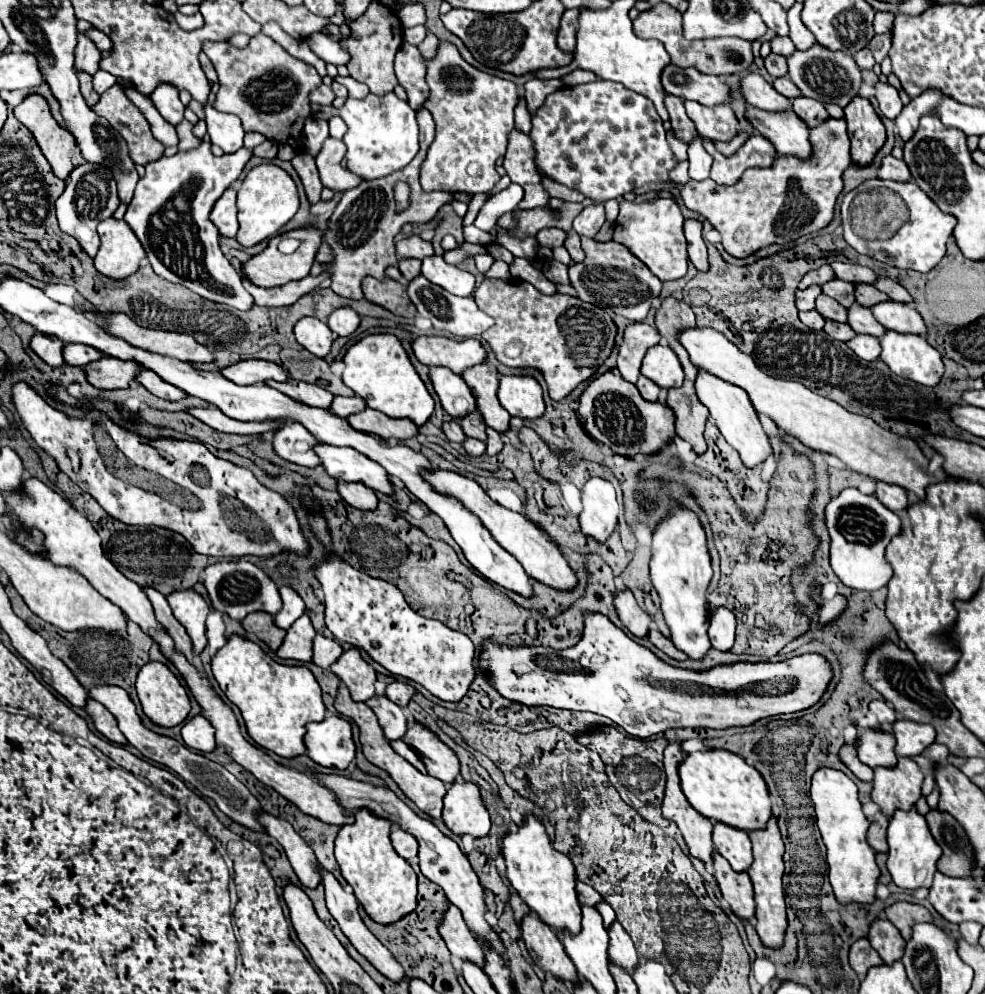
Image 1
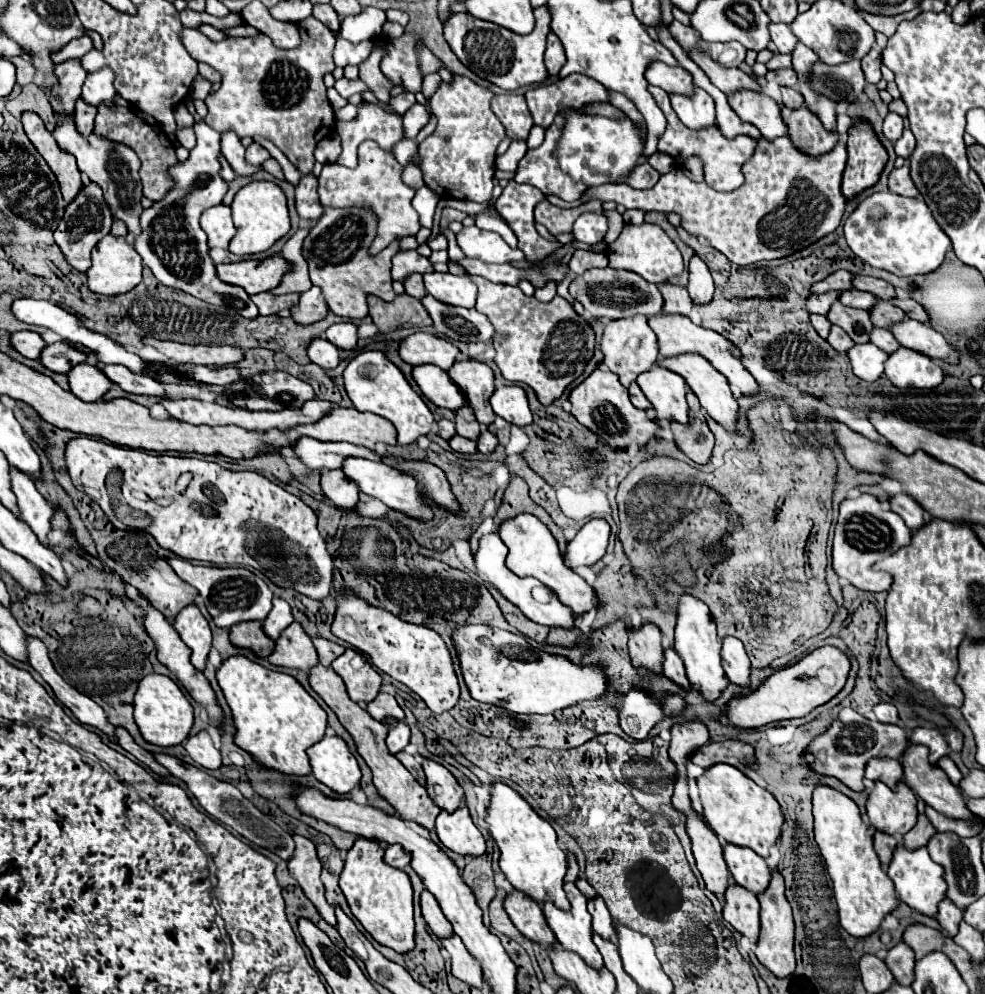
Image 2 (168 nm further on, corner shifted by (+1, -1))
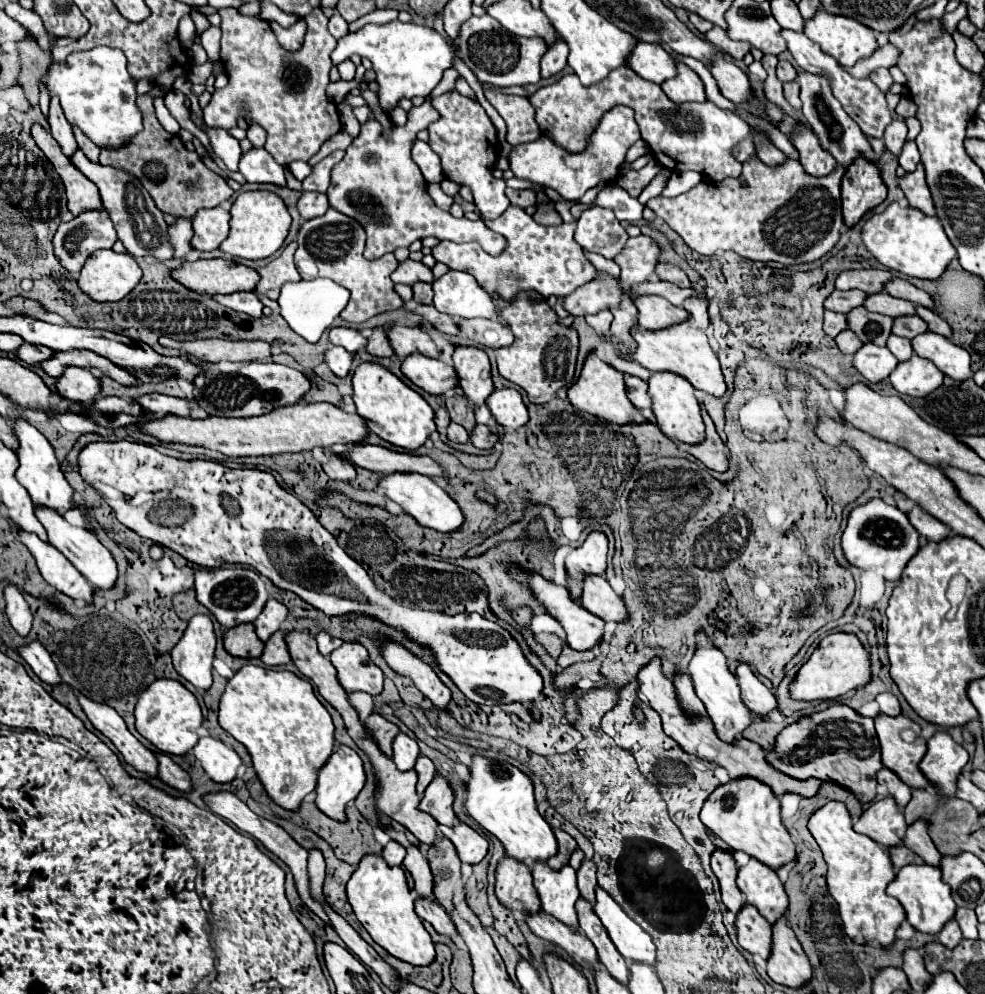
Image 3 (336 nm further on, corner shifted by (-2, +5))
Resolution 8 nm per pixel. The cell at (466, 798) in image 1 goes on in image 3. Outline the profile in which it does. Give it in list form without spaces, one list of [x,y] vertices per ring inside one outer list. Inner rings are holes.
[[[458,822],[456,826],[438,826],[440,832],[454,844],[458,856],[462,862],[468,864],[478,864],[486,852],[488,852],[488,842],[482,834],[478,834],[474,828],[470,828],[464,822]]]

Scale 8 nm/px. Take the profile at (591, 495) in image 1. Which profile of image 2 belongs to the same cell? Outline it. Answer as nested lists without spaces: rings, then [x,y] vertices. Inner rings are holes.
[[[601,518],[589,520],[577,536],[567,544],[563,554],[565,566],[577,570],[579,566],[593,566],[597,560],[603,558],[609,540],[609,524]]]

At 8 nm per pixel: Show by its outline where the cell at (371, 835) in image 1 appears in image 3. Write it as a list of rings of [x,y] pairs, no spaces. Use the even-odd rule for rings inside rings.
[[[368,854],[364,860],[360,860],[352,878],[348,880],[346,894],[356,918],[376,944],[414,966],[424,966],[434,960],[434,944],[430,934],[424,930],[422,920],[414,912],[414,894],[408,888],[402,868],[390,868],[382,856]]]

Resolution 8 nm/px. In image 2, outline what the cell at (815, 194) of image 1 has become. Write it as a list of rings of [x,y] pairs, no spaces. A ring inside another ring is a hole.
[[[785,136],[771,142],[761,138],[755,154],[743,164],[745,182],[733,192],[719,192],[705,182],[691,182],[675,168],[649,190],[635,190],[625,182],[603,184],[589,188],[581,200],[599,198],[601,202],[611,200],[643,212],[675,212],[681,216],[681,228],[691,236],[707,238],[711,248],[725,254],[731,262],[747,266],[761,260],[785,258],[835,232],[845,212],[845,198],[841,194],[845,160],[847,150],[843,140],[821,158],[805,158]]]

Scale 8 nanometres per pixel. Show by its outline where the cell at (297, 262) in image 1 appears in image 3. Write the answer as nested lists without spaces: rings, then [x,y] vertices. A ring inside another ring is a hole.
[[[224,258],[184,262],[180,268],[172,270],[172,276],[186,288],[206,294],[256,290],[256,284],[260,280],[260,274],[254,268]]]

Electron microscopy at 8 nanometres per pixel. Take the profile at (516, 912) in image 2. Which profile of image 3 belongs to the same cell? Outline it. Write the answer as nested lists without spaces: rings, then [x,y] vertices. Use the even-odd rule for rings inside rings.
[[[508,856],[496,870],[496,896],[512,912],[522,912],[524,916],[540,912],[540,898],[532,884],[530,868]]]

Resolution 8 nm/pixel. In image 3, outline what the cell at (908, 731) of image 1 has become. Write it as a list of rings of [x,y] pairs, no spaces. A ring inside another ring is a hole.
[[[936,732],[928,740],[928,752],[920,762],[922,774],[938,786],[938,794],[952,798],[956,792],[956,776],[968,762],[968,752],[954,742],[948,732]]]

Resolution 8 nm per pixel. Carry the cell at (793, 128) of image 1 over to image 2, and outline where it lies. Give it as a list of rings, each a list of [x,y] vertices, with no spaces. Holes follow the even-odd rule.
[[[737,90],[727,96],[727,102],[735,114],[753,124],[763,134],[763,138],[773,140],[785,136],[785,122],[781,118],[779,106],[763,92],[759,94],[755,90]]]

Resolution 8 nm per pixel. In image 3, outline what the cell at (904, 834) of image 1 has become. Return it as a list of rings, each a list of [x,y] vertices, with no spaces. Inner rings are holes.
[[[926,862],[924,864],[908,864],[908,866],[900,868],[896,878],[888,884],[886,892],[900,900],[900,904],[906,910],[908,922],[920,932],[938,934],[942,930],[942,926],[956,912],[956,904],[954,904],[954,900],[950,896],[950,886],[942,880],[940,868],[932,866],[932,864],[926,864]]]

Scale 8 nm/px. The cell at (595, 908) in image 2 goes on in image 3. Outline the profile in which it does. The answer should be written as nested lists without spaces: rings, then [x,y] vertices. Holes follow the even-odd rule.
[[[584,860],[582,866],[580,866],[580,870],[578,870],[576,874],[578,874],[578,890],[580,890],[580,894],[592,904],[592,900],[596,900],[594,890],[596,890],[596,886],[598,886],[594,862],[592,862],[592,860]]]

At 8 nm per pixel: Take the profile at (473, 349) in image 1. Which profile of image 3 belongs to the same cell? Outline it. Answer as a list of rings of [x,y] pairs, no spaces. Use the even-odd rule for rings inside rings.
[[[394,322],[388,330],[390,344],[400,360],[404,360],[410,354],[424,354],[428,358],[440,358],[440,348],[430,338],[430,334],[418,326],[406,326]]]

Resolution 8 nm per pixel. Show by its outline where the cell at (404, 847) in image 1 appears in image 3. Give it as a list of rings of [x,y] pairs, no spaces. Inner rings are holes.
[[[390,840],[390,842],[384,846],[382,856],[384,856],[384,860],[386,860],[390,866],[402,866],[402,860],[404,860],[404,856],[406,856],[406,850],[404,850],[402,844],[396,844],[394,840]]]

